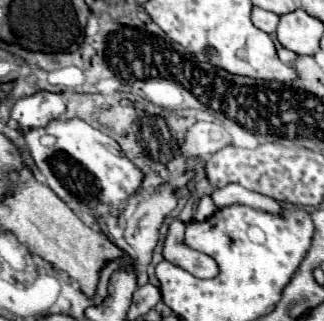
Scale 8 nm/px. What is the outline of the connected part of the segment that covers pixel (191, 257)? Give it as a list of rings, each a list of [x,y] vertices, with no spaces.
[[[179,220],[171,222],[163,250],[165,260],[181,266],[183,270],[191,272],[197,278],[213,278],[217,274],[217,262],[203,252],[183,246],[183,230],[185,226]]]

